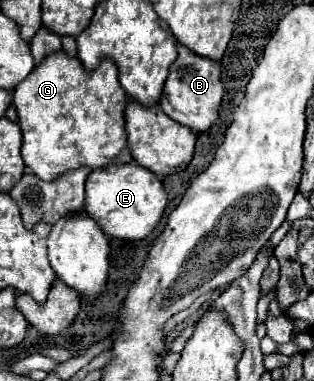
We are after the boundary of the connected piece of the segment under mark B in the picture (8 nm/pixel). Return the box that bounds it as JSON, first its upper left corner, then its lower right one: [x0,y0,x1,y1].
[160,44,224,134]

